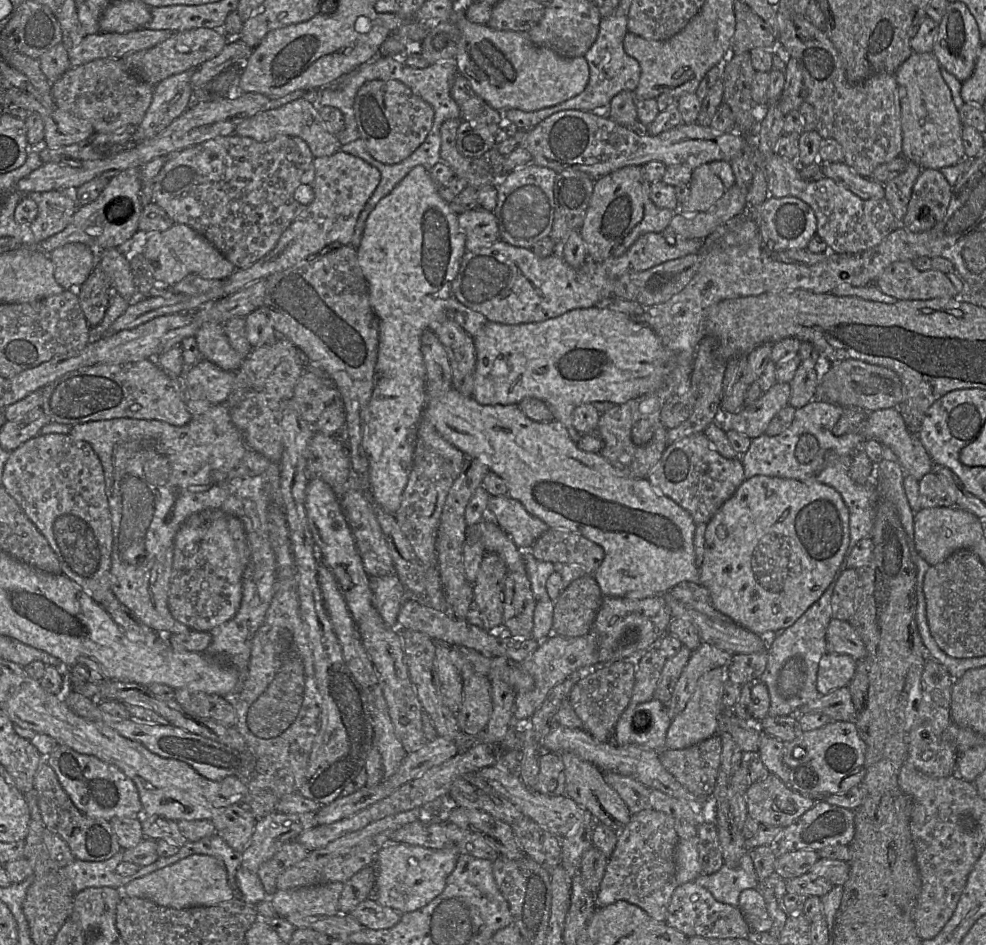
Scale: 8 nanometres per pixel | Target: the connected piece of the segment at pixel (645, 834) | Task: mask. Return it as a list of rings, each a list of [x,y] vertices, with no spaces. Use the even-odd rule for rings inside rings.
[[[654,809],[632,814],[629,823],[618,835],[613,853],[607,858],[600,887],[595,893],[595,907],[625,901],[639,907],[652,919],[665,922],[671,896],[678,886],[675,864],[678,842],[673,817]]]

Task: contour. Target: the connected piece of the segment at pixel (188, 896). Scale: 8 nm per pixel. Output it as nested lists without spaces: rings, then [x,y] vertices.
[[[200,854],[188,856],[130,882],[122,889],[122,896],[144,898],[174,909],[211,907],[234,898],[223,862],[215,857]]]

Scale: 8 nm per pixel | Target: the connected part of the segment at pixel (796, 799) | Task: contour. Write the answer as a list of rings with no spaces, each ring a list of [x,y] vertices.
[[[772,774],[751,783],[745,799],[748,817],[759,825],[782,828],[791,825],[816,803],[816,800],[788,788]]]

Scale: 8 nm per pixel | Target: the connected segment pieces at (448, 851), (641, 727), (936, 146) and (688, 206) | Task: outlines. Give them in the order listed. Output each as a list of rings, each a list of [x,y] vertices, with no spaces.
[[[389,842],[376,853],[373,860],[375,881],[371,897],[400,914],[420,909],[443,891],[446,878],[453,871],[459,855],[452,848],[431,849]]]
[[[656,698],[629,705],[614,727],[612,741],[619,746],[636,744],[660,751],[665,748],[671,722],[667,706]]]
[[[913,52],[895,72],[901,106],[902,154],[922,169],[941,170],[966,158],[963,124],[940,67],[932,52]]]
[[[707,163],[693,170],[689,188],[688,199],[680,203],[681,215],[685,212],[697,214],[709,210],[726,191],[720,178]]]

